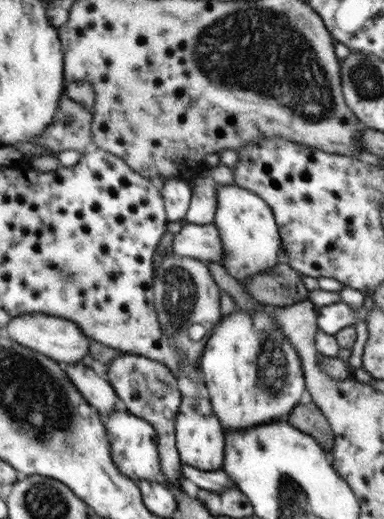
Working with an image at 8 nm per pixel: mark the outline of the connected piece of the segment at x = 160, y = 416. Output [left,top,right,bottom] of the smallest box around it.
[105,354,182,488]

